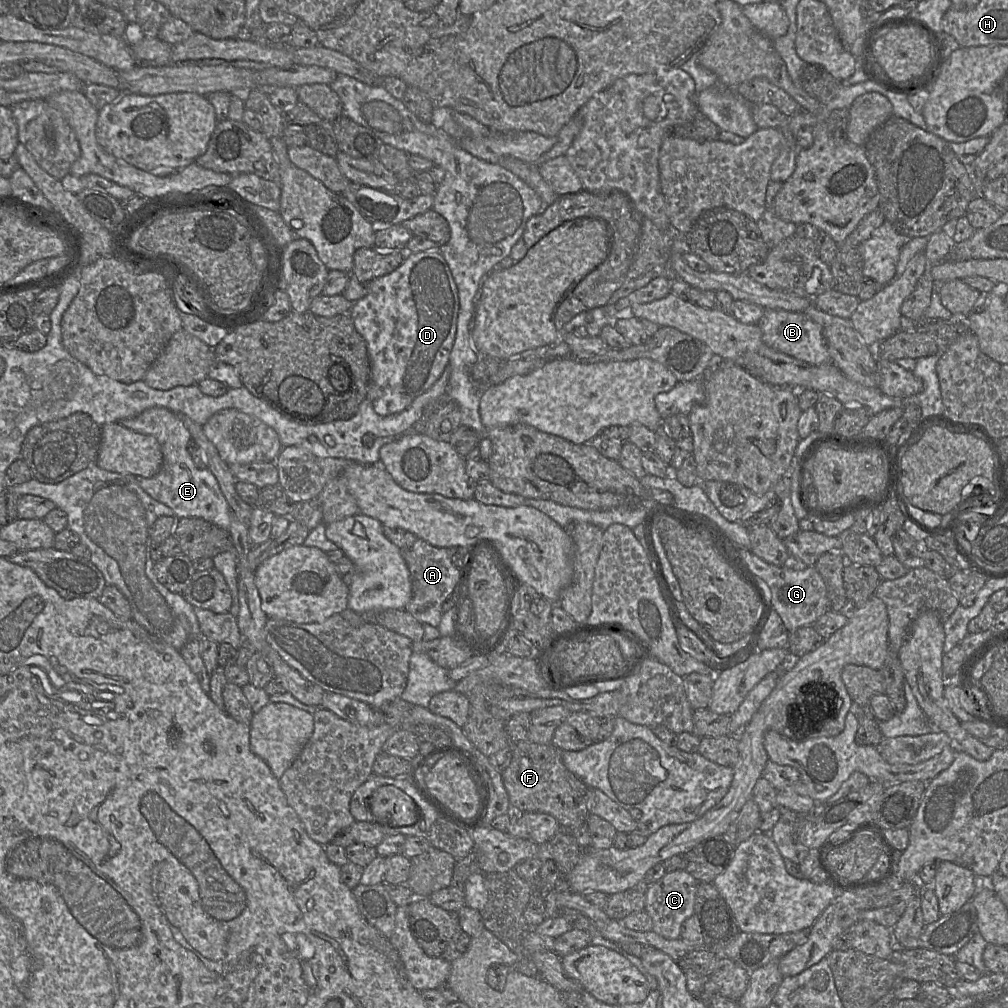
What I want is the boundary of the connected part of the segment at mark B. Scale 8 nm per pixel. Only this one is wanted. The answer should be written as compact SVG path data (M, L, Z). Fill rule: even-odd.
M765 309L762 318L757 324L762 331L762 340L767 346L809 365L818 366L832 363L821 326L803 312Z

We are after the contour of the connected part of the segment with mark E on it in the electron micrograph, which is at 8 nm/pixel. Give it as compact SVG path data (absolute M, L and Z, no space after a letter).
M153 407L133 418L124 419L117 423L137 433L152 435L160 444L163 462L158 473L151 478L137 477L139 486L148 495L171 508L177 519L202 518L229 531L232 511L212 472L207 467L199 469L194 464L187 449L191 434L180 416L166 408Z

